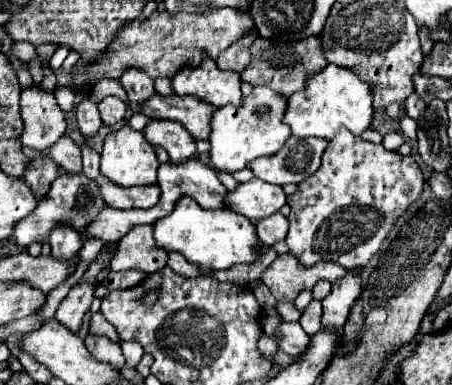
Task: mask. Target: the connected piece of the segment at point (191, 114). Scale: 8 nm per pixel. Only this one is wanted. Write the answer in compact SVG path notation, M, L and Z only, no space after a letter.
M154 93L150 99L140 103L140 113L150 119L172 119L182 123L194 139L208 139L208 119L212 107L204 105L192 95L160 95Z

